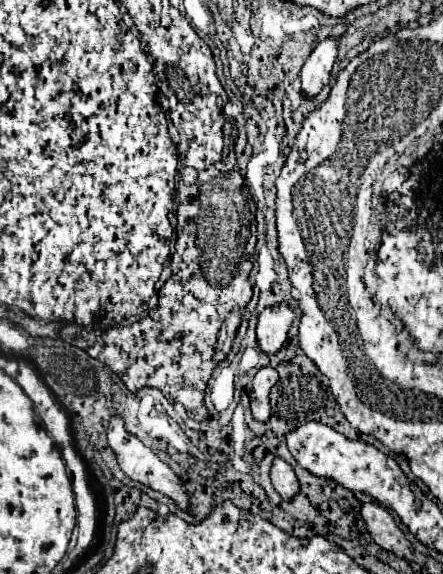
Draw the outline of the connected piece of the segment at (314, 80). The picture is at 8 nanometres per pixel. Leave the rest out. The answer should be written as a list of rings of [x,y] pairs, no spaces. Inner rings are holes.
[[[326,38],[318,42],[318,46],[312,50],[310,58],[304,62],[300,80],[302,80],[302,96],[312,98],[320,94],[320,90],[328,84],[330,80],[330,70],[338,54],[338,40],[336,38]]]

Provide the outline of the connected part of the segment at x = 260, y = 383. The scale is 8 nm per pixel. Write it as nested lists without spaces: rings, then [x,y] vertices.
[[[264,366],[256,372],[252,384],[254,384],[254,390],[252,390],[252,396],[258,394],[258,392],[270,392],[270,388],[274,386],[274,382],[278,382],[278,372],[272,368],[272,366]]]

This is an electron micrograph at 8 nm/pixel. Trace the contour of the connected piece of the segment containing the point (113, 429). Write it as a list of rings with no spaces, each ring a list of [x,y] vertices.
[[[112,416],[112,418],[110,418],[110,426],[108,426],[108,446],[114,450],[114,454],[116,454],[116,458],[118,458],[118,464],[120,464],[120,468],[122,468],[122,472],[124,472],[126,476],[130,476],[130,478],[136,480],[136,482],[142,482],[142,484],[150,486],[150,488],[156,490],[156,492],[162,492],[164,496],[172,498],[182,510],[188,510],[188,500],[190,500],[190,498],[188,498],[188,494],[186,494],[186,490],[184,490],[180,478],[178,478],[178,476],[172,472],[172,468],[170,468],[168,464],[164,464],[150,448],[146,448],[136,436],[132,436],[132,434],[126,430],[124,420],[122,420],[120,416]]]

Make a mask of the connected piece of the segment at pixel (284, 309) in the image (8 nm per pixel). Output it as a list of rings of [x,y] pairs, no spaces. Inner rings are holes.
[[[276,304],[268,306],[258,314],[258,346],[262,352],[272,354],[282,348],[282,344],[288,338],[288,330],[294,320],[294,310],[288,304]]]

